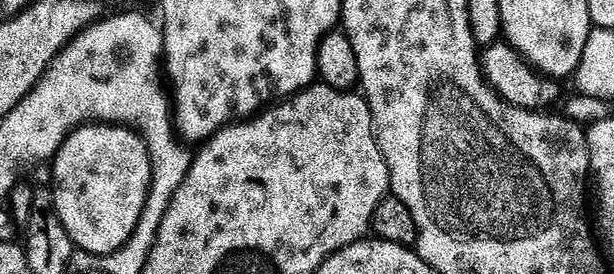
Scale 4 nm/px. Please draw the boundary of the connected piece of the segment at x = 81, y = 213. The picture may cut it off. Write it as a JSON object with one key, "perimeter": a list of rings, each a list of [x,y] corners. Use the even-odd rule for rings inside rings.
{"perimeter":[[[82,125],[68,135],[52,160],[53,200],[63,221],[63,229],[71,237],[74,248],[85,255],[110,255],[130,239],[139,225],[143,205],[149,196],[153,170],[149,151],[136,131],[116,125]]]}

